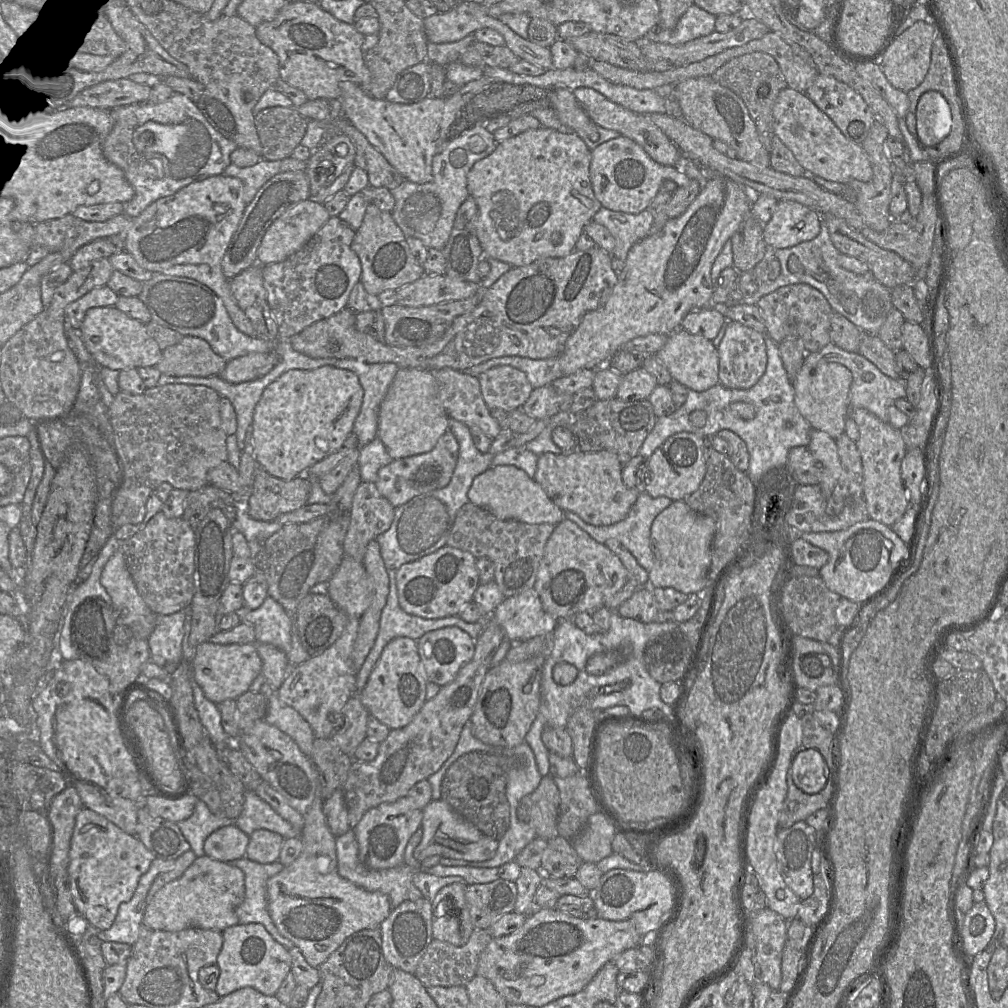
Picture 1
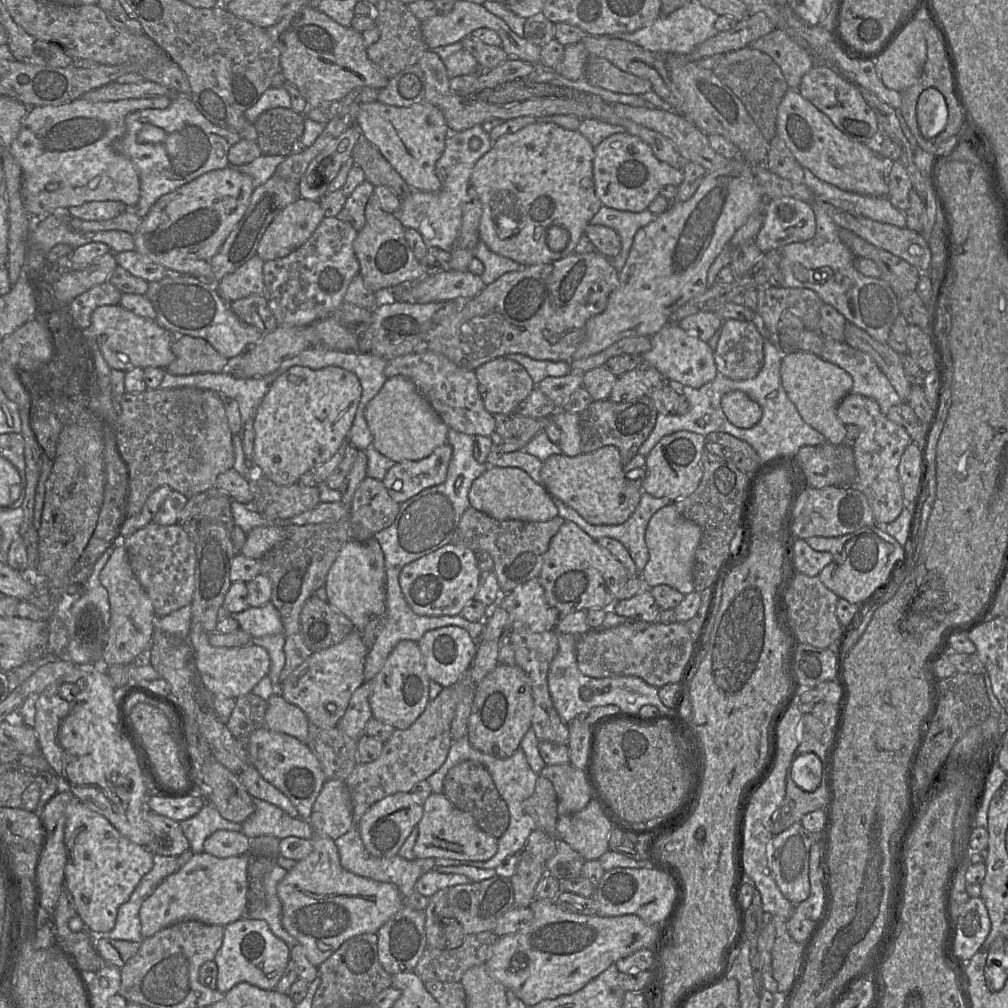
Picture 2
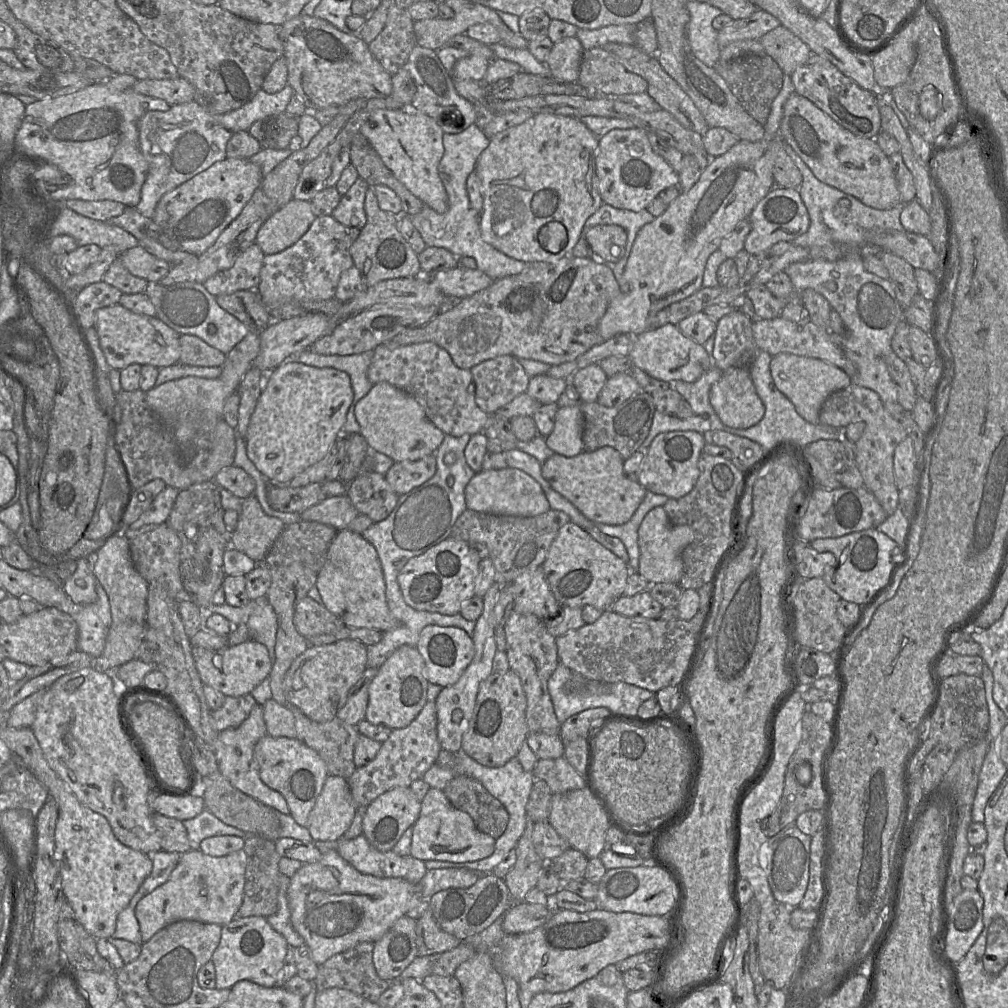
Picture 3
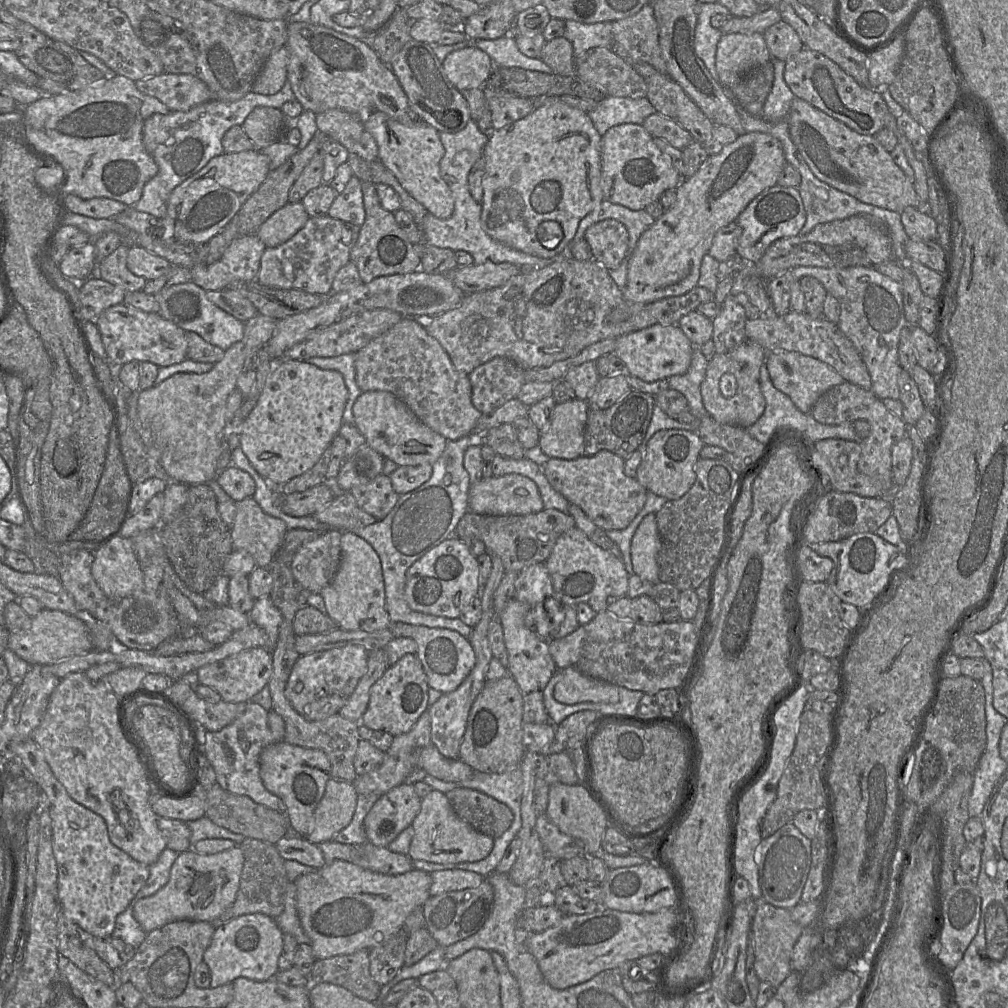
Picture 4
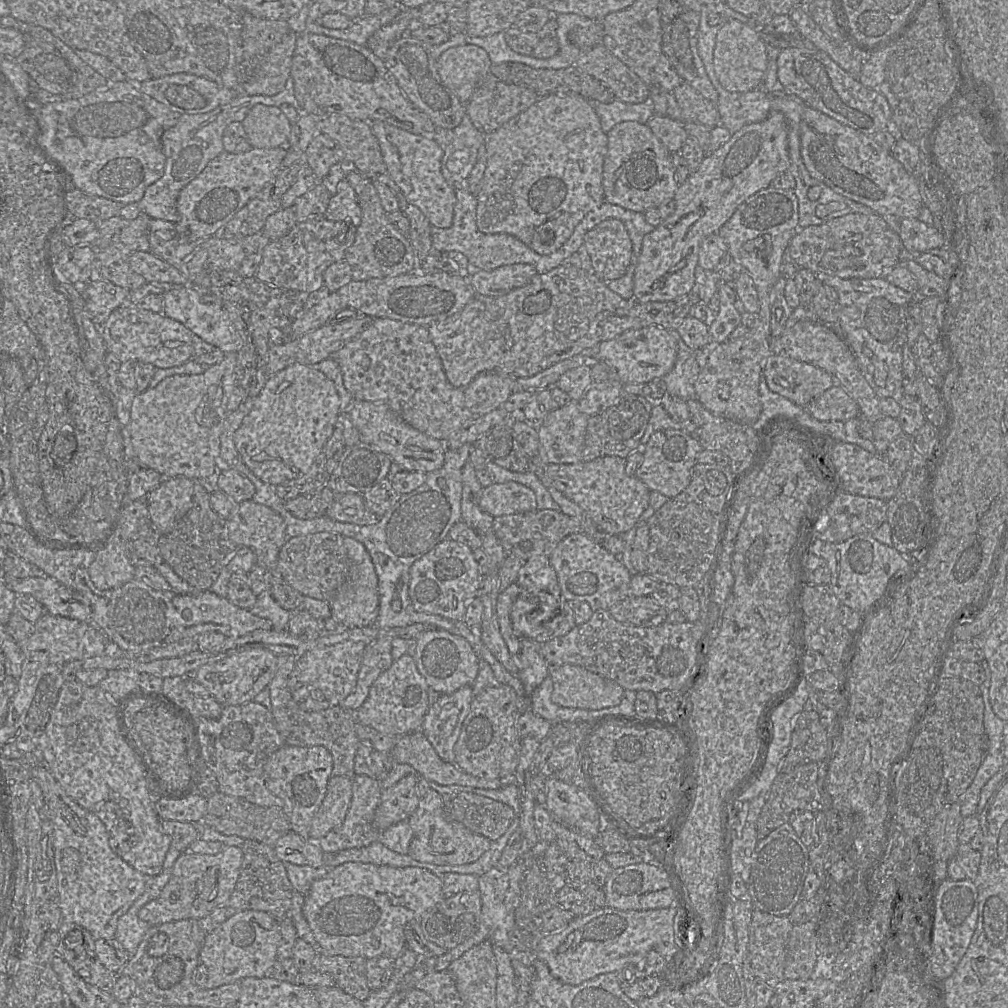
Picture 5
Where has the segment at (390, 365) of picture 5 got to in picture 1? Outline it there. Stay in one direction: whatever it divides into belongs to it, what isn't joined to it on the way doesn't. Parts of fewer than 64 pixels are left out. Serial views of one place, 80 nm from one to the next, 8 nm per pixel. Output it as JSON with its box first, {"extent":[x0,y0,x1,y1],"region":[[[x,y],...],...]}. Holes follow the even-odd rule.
{"extent":[430,368,502,439],"region":[[[452,368],[430,371],[435,376],[438,396],[449,418],[469,428],[478,427],[492,439],[499,436],[502,429],[491,415],[476,377]]]}

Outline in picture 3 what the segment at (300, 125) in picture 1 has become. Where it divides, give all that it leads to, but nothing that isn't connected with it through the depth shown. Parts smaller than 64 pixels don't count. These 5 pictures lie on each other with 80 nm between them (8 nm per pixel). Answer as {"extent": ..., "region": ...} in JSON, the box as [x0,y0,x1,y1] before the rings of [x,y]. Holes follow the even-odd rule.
{"extent":[263,112,299,150],"region":[[[286,112],[272,115],[264,120],[263,148],[283,150],[289,148],[291,139],[298,135],[299,117]]]}

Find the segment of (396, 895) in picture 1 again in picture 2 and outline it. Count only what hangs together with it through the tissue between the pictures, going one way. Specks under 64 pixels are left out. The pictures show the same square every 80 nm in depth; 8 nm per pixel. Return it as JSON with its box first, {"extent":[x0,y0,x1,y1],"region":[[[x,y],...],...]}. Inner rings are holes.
{"extent":[335,827,436,900],"region":[[[357,827],[351,828],[347,833],[336,839],[335,845],[338,849],[341,866],[345,870],[364,878],[394,884],[404,900],[416,891],[415,885],[417,880],[436,867],[435,859],[416,858],[414,860],[407,860],[399,855],[383,858],[371,856],[364,847]]]}

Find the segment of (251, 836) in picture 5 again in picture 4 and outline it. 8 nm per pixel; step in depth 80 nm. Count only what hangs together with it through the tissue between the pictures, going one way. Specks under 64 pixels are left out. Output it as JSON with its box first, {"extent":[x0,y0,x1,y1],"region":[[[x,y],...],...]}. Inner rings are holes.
{"extent":[201,783,288,844],"region":[[[217,783],[208,791],[201,793],[203,793],[206,801],[205,816],[215,825],[230,832],[270,844],[276,844],[287,832],[288,820],[285,814],[255,803],[247,796],[230,793],[222,789]]]}

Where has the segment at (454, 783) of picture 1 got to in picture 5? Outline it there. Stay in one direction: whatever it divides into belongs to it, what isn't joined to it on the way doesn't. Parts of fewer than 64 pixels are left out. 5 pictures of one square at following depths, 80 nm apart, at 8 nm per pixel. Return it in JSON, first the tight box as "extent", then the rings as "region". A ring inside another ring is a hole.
{"extent":[441,792,514,841],"region":[[[466,792],[441,796],[445,810],[454,820],[491,841],[501,837],[514,818],[509,805],[489,797]]]}

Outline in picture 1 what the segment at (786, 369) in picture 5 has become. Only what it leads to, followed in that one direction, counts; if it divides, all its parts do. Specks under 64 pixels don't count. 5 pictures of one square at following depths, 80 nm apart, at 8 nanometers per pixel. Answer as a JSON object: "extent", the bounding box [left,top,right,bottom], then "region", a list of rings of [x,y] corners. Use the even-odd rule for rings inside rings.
{"extent":[792,363,852,439],"region":[[[803,363],[796,378],[792,381],[794,403],[812,429],[823,431],[836,439],[845,432],[845,420],[850,411],[849,392],[851,383],[852,375],[850,371],[838,363],[817,363],[816,366],[808,366]]]}

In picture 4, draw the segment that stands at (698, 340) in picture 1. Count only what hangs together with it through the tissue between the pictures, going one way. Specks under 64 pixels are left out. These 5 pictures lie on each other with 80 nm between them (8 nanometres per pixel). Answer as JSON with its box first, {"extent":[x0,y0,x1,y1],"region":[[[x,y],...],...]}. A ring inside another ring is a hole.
{"extent":[613,324,696,382],"region":[[[654,324],[616,338],[613,354],[624,362],[627,375],[645,382],[655,382],[685,374],[689,369],[694,347],[696,346],[677,324]]]}

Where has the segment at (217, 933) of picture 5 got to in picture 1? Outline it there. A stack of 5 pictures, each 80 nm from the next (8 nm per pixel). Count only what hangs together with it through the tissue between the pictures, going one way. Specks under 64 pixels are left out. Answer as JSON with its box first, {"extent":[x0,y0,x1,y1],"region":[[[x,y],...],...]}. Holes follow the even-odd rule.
{"extent":[215,924,292,997],"region":[[[237,924],[222,932],[223,946],[216,965],[220,970],[215,992],[224,997],[236,990],[251,987],[266,996],[275,996],[292,968],[289,950],[278,943],[262,924]]]}

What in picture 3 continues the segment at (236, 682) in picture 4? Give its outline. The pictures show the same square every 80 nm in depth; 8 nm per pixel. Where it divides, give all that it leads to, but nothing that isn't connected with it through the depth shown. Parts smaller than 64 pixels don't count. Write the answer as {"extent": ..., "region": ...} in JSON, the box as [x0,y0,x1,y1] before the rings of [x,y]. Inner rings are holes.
{"extent":[192,639,273,697],"region":[[[252,639],[218,650],[192,647],[192,655],[202,683],[222,692],[226,697],[239,697],[251,693],[269,677],[273,666],[266,646]]]}

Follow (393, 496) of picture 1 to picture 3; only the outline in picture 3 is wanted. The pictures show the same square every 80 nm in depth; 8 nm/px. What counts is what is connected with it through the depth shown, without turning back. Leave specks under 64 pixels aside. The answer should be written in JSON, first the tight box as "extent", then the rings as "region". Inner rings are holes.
{"extent":[385,453,437,496],"region":[[[435,453],[417,461],[396,462],[385,478],[393,491],[401,496],[431,479],[437,470]]]}

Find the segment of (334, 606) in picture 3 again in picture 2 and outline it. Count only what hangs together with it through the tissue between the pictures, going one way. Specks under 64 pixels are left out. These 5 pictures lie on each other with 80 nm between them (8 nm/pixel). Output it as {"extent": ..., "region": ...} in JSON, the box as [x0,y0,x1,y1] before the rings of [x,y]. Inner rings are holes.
{"extent":[324,538,385,633],"region":[[[351,538],[344,544],[327,574],[324,587],[327,602],[346,616],[360,633],[372,618],[385,615],[385,580],[373,564],[372,553],[362,542]]]}

